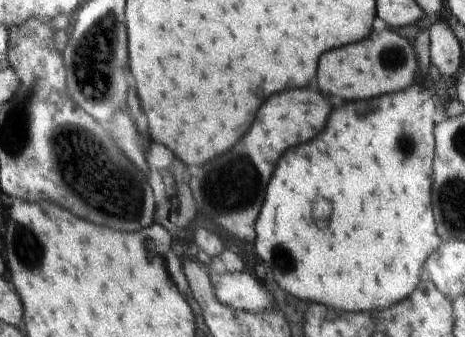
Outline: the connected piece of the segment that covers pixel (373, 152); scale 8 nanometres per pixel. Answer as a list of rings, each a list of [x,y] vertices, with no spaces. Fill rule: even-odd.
[[[419,79],[408,89],[402,89],[399,93],[381,96],[380,99],[388,99],[390,103],[386,105],[388,109],[378,109],[376,105],[370,103],[358,103],[350,101],[340,109],[334,109],[330,115],[330,121],[326,123],[326,129],[322,133],[318,133],[318,137],[314,137],[312,141],[304,143],[304,145],[296,145],[294,149],[286,149],[286,153],[282,153],[280,161],[276,164],[276,171],[272,174],[272,179],[268,182],[264,201],[258,219],[254,224],[256,233],[256,241],[252,248],[256,251],[256,255],[270,266],[271,273],[269,279],[276,282],[286,293],[298,297],[298,299],[306,299],[306,301],[316,301],[316,303],[324,303],[326,307],[334,307],[334,309],[342,309],[342,311],[374,311],[374,309],[388,309],[394,303],[406,299],[420,283],[420,271],[424,272],[424,265],[428,256],[440,245],[441,237],[436,233],[436,221],[434,221],[434,213],[432,213],[432,171],[433,161],[435,157],[435,139],[434,128],[436,127],[437,116],[436,103],[432,100],[433,91],[426,88]],[[322,197],[326,201],[334,201],[332,205],[332,217],[330,217],[330,225],[326,231],[318,229],[312,217],[312,205],[314,201]]]

